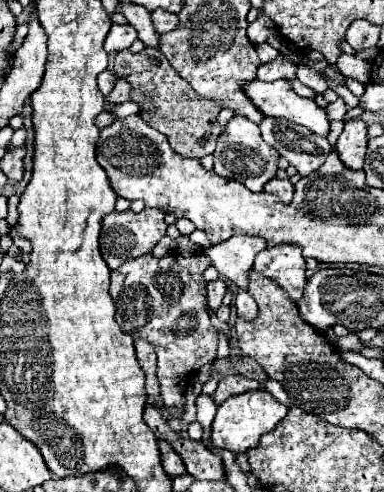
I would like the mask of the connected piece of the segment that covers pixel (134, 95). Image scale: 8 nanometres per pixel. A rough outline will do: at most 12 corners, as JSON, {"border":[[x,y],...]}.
{"border":[[160,49],[120,51],[140,117],[182,157],[222,131],[220,103],[198,97]]}

